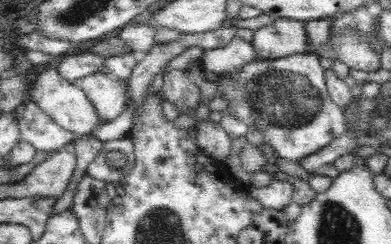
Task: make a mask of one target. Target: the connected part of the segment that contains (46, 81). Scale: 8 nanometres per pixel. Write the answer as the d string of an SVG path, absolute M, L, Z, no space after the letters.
M55 67L45 69L45 71L37 74L30 87L31 93L29 95L31 95L31 101L37 103L55 123L69 131L75 138L91 135L97 123L101 122L99 114L87 94L78 85L71 84L61 78Z

